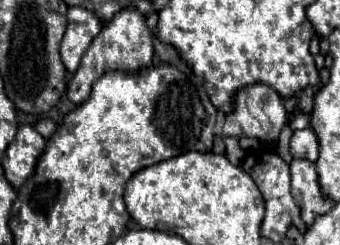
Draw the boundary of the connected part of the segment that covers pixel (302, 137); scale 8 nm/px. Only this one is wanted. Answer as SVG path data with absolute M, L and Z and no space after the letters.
M312 128L296 130L292 134L290 148L292 148L294 158L306 158L310 162L316 162L318 160L318 136L316 136L316 132Z

